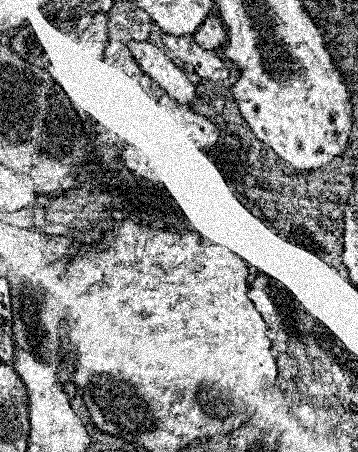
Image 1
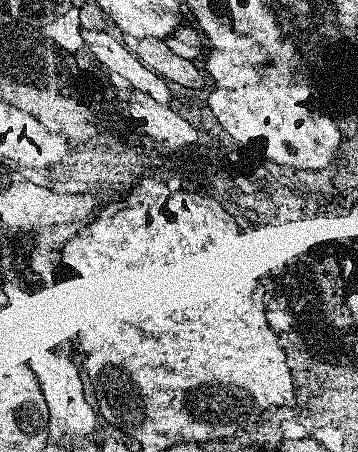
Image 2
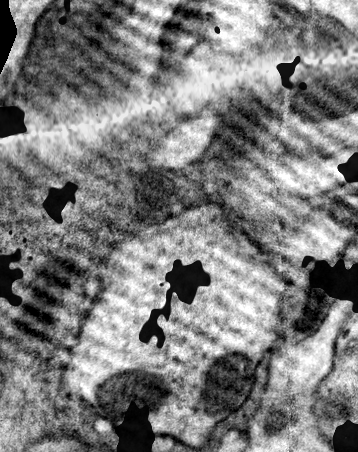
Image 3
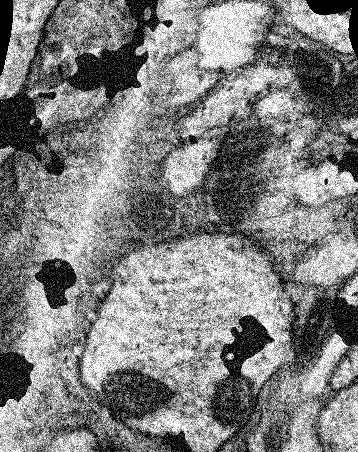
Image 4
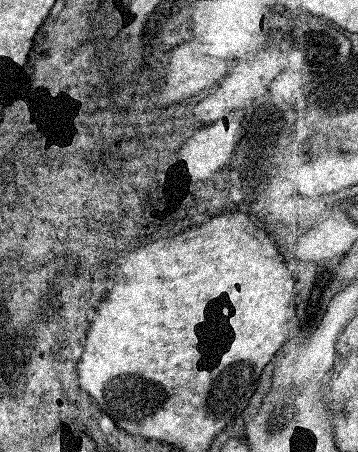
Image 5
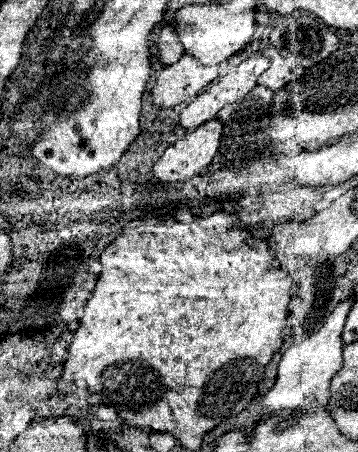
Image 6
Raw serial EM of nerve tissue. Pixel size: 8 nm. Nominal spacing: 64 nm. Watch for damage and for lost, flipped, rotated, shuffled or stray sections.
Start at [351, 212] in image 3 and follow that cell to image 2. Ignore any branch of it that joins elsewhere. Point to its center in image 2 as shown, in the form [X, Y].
[22, 205]

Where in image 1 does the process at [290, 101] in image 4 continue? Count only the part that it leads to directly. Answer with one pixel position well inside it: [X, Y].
[90, 44]

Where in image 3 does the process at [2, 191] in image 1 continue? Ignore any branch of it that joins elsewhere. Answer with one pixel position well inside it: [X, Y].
[305, 175]

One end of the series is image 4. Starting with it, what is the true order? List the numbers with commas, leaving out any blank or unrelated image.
4, 5, 3, 6, 2, 1

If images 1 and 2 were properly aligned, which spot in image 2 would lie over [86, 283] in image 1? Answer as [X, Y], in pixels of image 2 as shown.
[112, 235]

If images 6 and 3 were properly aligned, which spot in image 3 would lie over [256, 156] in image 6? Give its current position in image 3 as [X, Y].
[241, 152]

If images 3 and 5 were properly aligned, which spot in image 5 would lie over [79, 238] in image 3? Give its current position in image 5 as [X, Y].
[84, 235]

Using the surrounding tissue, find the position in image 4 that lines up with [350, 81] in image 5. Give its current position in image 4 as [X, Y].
[345, 95]

